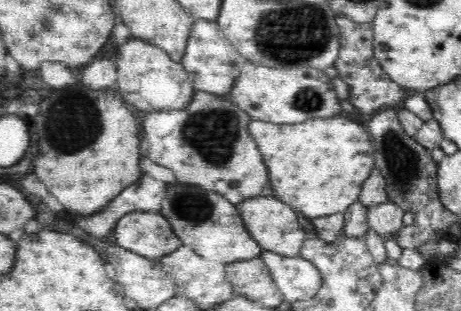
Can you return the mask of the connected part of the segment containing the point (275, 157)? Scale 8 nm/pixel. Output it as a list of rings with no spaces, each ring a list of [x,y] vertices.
[[[341,116],[295,124],[250,120],[248,131],[267,167],[276,198],[308,219],[346,213],[360,199],[363,181],[375,166],[375,147],[364,125]]]

